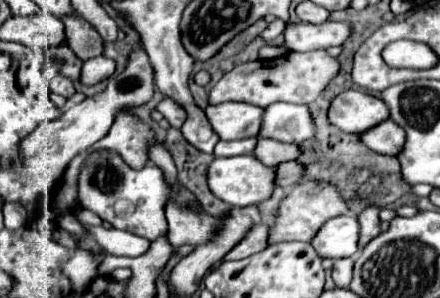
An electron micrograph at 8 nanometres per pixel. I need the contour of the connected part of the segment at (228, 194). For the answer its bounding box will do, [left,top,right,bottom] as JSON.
[209,155,275,207]

